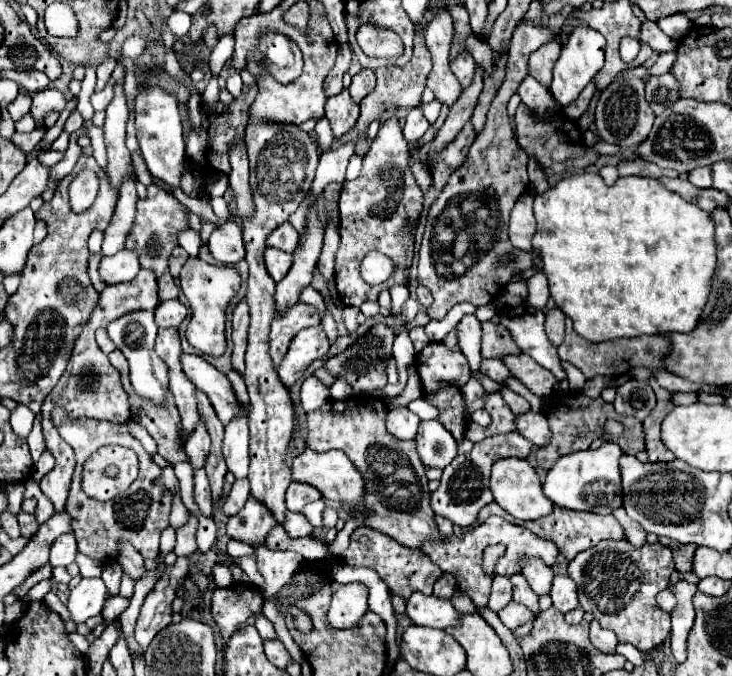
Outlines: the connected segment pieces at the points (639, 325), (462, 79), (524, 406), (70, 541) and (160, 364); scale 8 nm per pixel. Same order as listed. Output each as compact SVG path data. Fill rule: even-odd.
M581 172L559 180L555 186L545 190L535 198L535 218L537 218L537 232L533 236L533 248L541 254L543 272L549 280L549 292L555 300L555 306L573 320L575 332L591 342L605 342L613 338L633 338L641 334L661 334L661 332L691 332L697 324L697 318L705 306L711 276L715 268L715 242L713 242L713 222L711 216L699 210L695 204L683 200L679 194L665 190L653 178L641 176L627 176L619 178L613 186L607 186L597 172Z
M459 52L457 54L457 58L451 62L451 70L453 70L453 74L459 78L459 84L461 84L461 88L467 88L469 84L471 84L471 80L473 80L473 74L475 74L475 60L473 60L473 56L469 54L469 52Z
M503 388L503 390L501 390L501 396L503 396L503 400L507 402L507 406L513 410L513 414L521 414L521 412L527 412L527 410L531 408L525 398L521 398L519 394L511 392L509 388Z
M67 532L67 534L61 534L53 542L49 562L51 562L51 566L69 566L75 560L75 554L77 554L75 534L73 532Z
M131 312L129 316L117 318L107 328L109 338L117 344L117 348L125 354L131 368L131 384L139 398L147 398L151 402L165 402L169 392L169 368L155 352L155 336L157 324L153 320L153 312Z

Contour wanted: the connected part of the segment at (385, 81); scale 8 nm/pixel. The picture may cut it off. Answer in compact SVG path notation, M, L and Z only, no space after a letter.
M415 36L415 50L413 50L413 58L409 64L405 64L403 68L397 68L397 66L385 66L385 68L377 68L375 74L377 74L377 86L375 90L365 96L361 100L361 116L357 120L357 124L353 126L353 130L349 134L357 136L357 134L365 134L367 126L373 122L373 120L381 120L383 114L389 110L389 108L415 108L419 102L421 102L421 92L425 88L425 78L427 74L431 72L431 56L429 56L429 50L425 46L425 38L423 36Z

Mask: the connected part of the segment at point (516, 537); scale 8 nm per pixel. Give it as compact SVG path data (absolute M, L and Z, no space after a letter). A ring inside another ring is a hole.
M489 516L483 524L473 526L473 528L465 528L459 536L451 536L451 538L439 538L439 540L427 540L421 544L421 550L433 560L433 564L437 564L443 572L449 572L457 578L459 590L463 590L465 594L469 594L469 598L475 602L475 606L487 606L487 600L491 596L491 580L489 576L483 574L481 568L481 556L483 550L487 546L493 544L503 544L505 546L505 554L501 558L501 562L495 568L495 574L501 576L511 576L511 574L519 574L521 572L521 560L527 558L541 558L547 566L555 564L557 558L557 546L549 544L547 540L541 540L539 536L533 536L527 528L517 526L507 522L501 516Z

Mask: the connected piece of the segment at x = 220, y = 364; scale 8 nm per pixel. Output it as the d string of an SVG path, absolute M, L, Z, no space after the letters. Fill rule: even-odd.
M227 344L227 350L223 356L209 356L209 354L203 354L203 358L207 358L209 362L213 362L215 368L219 370L225 370L225 374L231 370L231 344Z

